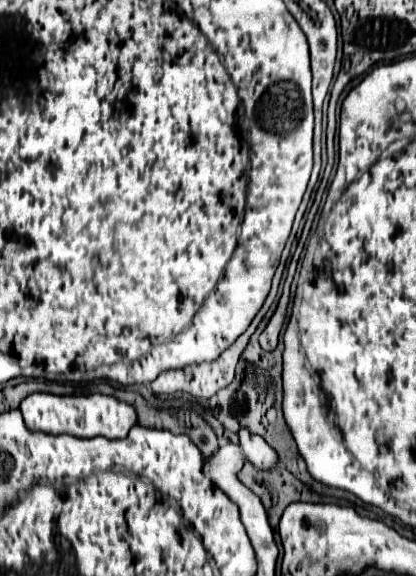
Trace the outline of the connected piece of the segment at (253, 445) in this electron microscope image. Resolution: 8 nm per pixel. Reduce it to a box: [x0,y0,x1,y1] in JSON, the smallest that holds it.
[239,429,279,471]

